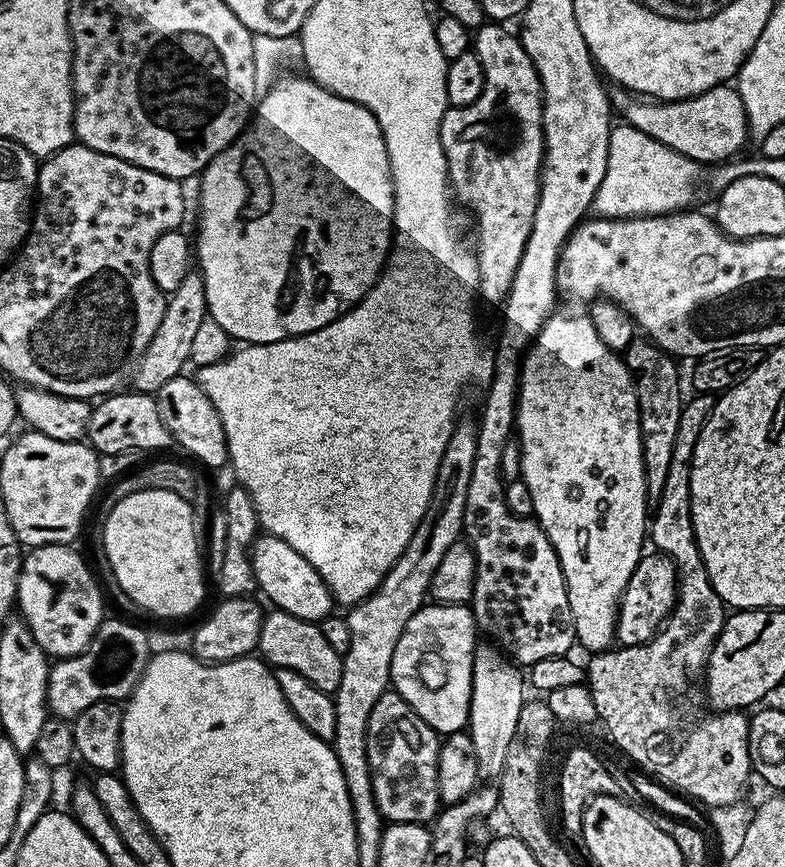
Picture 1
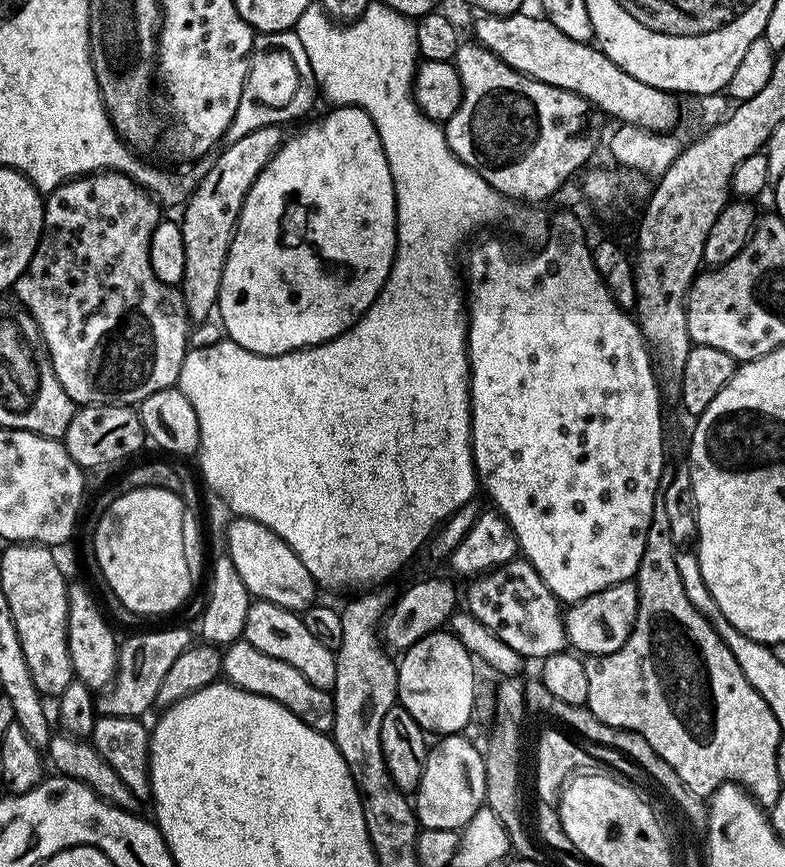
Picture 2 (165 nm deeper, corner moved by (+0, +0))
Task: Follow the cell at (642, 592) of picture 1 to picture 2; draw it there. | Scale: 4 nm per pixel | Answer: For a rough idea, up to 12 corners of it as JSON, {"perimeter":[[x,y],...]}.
{"perimeter":[[635,579],[569,603],[568,643],[605,656],[630,638]]}

